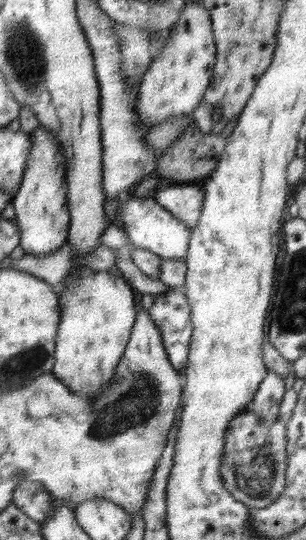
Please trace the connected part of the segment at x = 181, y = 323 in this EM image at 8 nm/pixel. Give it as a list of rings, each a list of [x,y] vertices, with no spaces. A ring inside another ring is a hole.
[[[173,289],[156,295],[154,304],[148,308],[152,321],[160,327],[160,335],[172,366],[179,371],[188,362],[188,346],[192,338],[190,305],[185,293]]]

